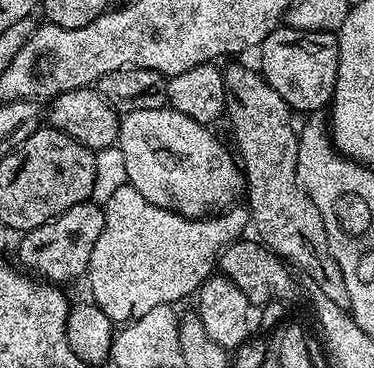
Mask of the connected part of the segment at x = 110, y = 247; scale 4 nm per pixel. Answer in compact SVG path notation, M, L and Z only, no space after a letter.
M131 185L123 186L114 188L108 203L103 204L102 233L98 233L98 241L94 241L94 253L90 253L86 272L91 302L96 303L106 317L110 317L113 325L123 325L142 317L155 307L179 304L179 299L187 295L195 296L208 276L213 274L224 248L245 238L247 231L244 230L250 227L248 208L244 205L229 205L219 213L190 219L179 211L154 205Z

